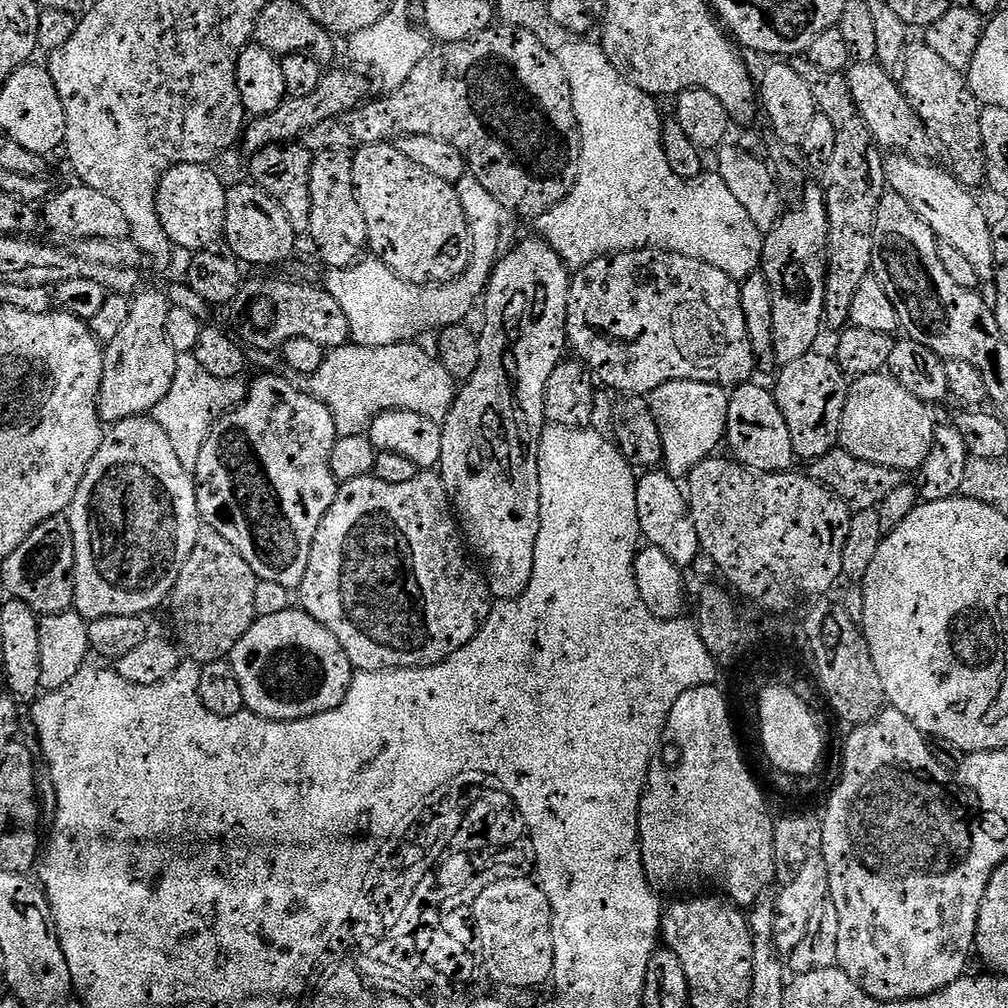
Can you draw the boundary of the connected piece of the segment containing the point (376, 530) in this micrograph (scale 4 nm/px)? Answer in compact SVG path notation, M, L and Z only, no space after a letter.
M424 470L410 482L382 482L377 476L363 476L343 481L337 487L334 506L326 510L322 522L318 526L318 534L314 534L314 546L310 550L310 562L306 566L306 574L302 578L298 595L299 607L308 615L313 616L342 646L346 658L350 658L353 669L362 672L386 670L387 668L429 668L462 650L478 634L478 630L487 622L492 612L494 597L488 589L485 573L468 561L469 549L458 523L458 517L448 498L448 491L439 474L432 470Z

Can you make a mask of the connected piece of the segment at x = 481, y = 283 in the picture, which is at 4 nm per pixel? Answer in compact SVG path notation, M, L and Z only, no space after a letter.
M465 174L456 186L456 193L462 202L462 210L468 219L472 239L472 253L466 270L458 278L429 290L422 284L405 284L395 276L382 261L364 258L350 268L328 268L328 277L323 287L342 306L346 322L350 326L350 340L353 344L364 344L367 348L394 346L395 343L415 341L423 332L449 328L451 324L465 323L472 307L481 303L492 281L492 272L502 255L500 235L504 232L506 213L498 198L478 182L471 174Z

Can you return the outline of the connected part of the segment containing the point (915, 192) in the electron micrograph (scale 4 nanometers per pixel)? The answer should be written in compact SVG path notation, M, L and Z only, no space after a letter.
M920 158L885 159L884 182L891 191L897 192L922 218L932 227L932 233L941 240L950 242L978 270L981 281L988 282L995 277L996 259L992 245L992 224L986 213L980 209L973 193L965 188L951 172L943 167L935 168L932 164L923 164Z

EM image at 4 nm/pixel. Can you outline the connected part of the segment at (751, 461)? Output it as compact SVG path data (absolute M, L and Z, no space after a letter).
M749 382L731 389L728 398L728 434L727 447L732 447L731 455L745 468L754 472L786 472L793 467L794 453L790 442L790 430L786 430L786 418L778 406L775 395L768 392L757 382Z

